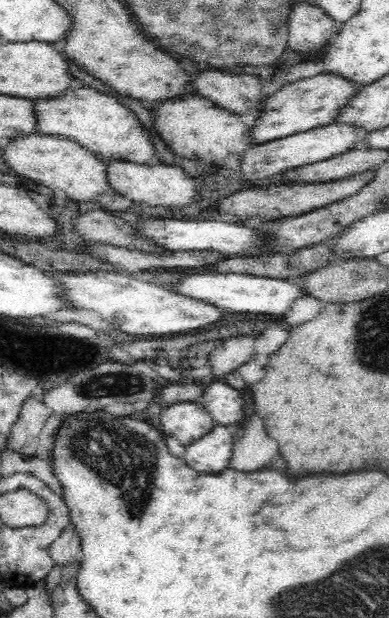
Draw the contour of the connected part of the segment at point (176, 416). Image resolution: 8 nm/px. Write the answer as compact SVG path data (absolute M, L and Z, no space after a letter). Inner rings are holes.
M201 401L173 403L162 410L160 424L165 436L173 436L183 446L203 438L215 425Z

